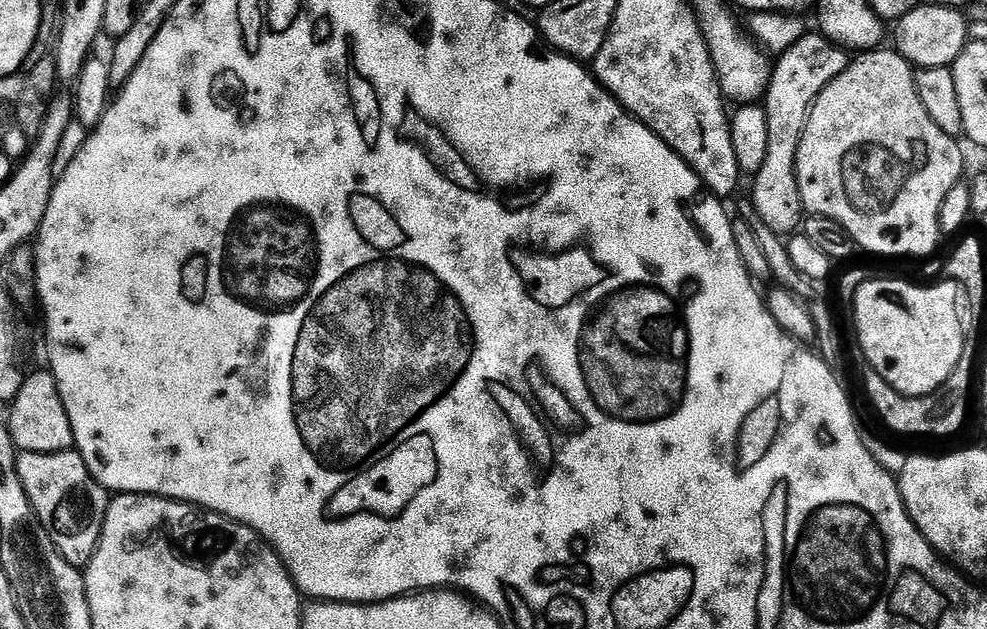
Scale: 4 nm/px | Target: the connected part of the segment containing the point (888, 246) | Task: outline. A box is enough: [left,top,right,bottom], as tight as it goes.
[796,50,964,256]

